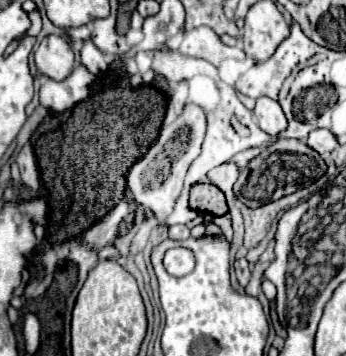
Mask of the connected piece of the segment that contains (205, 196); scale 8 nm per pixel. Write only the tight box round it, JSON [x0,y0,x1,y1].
[190,184,228,216]

